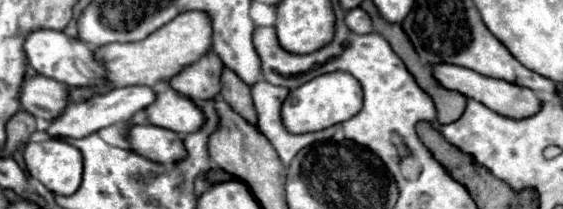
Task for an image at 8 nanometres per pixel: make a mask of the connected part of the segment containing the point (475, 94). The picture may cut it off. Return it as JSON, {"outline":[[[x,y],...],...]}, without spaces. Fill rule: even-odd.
{"outline":[[[438,65],[434,67],[434,77],[440,81],[440,85],[444,85],[446,89],[452,89],[452,91],[460,91],[464,93],[466,97],[486,105],[488,109],[492,109],[494,113],[498,115],[504,115],[504,117],[510,117],[510,119],[526,119],[530,115],[536,115],[542,107],[540,99],[534,95],[532,89],[528,87],[518,87],[514,83],[508,83],[508,81],[502,81],[502,79],[492,79],[492,77],[484,77],[484,75],[478,75],[476,71],[470,71],[470,69],[464,69],[464,67],[456,67],[456,65]]]}

